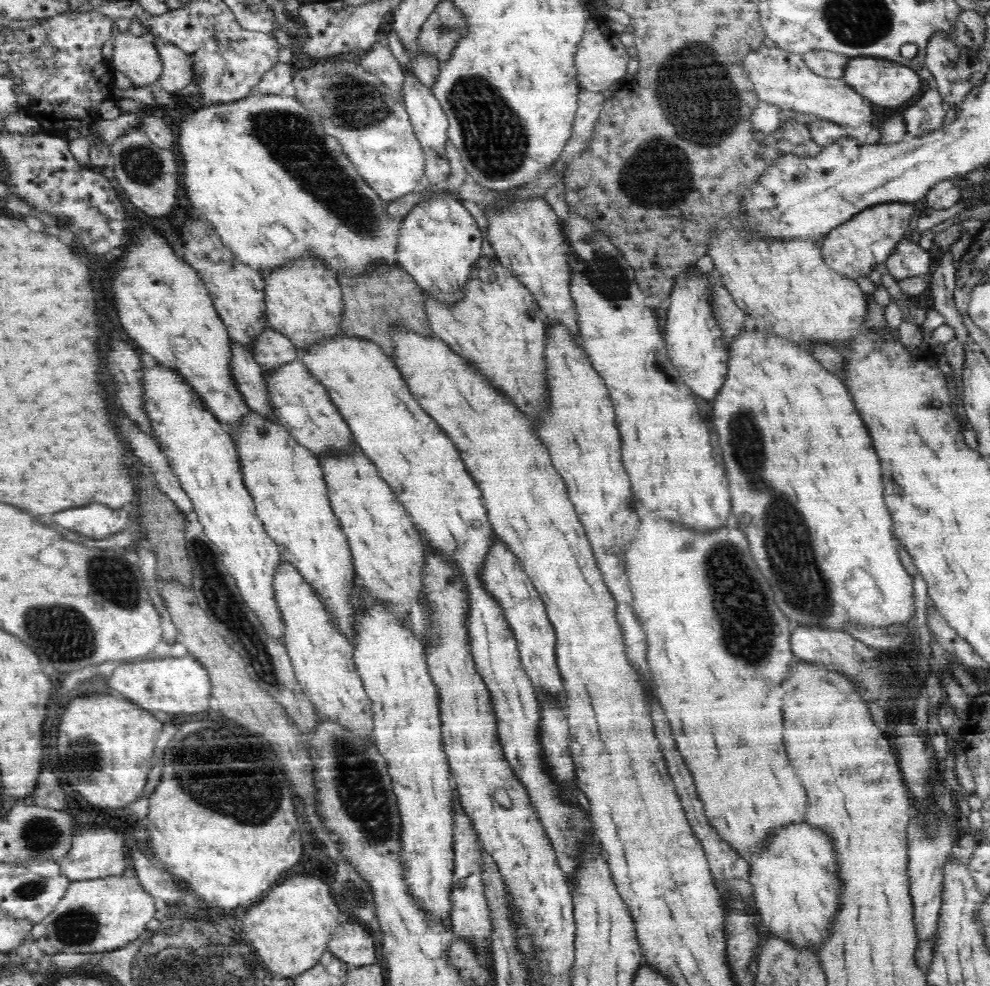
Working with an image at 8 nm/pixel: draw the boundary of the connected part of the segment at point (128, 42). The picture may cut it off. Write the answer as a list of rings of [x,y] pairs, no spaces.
[[[119,33],[113,38],[115,70],[130,78],[136,88],[146,88],[160,81],[164,67],[154,41],[131,33]]]

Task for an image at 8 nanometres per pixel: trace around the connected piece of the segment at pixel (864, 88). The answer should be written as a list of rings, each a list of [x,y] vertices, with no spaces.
[[[874,57],[851,59],[848,62],[844,80],[856,92],[870,99],[874,104],[897,108],[918,98],[922,92],[925,92],[926,85],[925,81],[920,78],[920,74],[916,73],[913,68]]]

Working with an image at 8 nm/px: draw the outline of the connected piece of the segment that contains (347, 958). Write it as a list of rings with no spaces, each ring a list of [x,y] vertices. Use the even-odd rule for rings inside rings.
[[[354,920],[340,925],[328,948],[348,968],[380,964],[380,953],[374,939],[364,926]]]

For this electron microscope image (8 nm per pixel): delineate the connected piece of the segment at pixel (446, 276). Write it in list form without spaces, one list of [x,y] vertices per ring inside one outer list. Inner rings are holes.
[[[435,197],[406,219],[398,242],[399,266],[439,306],[454,308],[466,300],[468,284],[482,256],[482,232],[470,210],[452,198]]]

